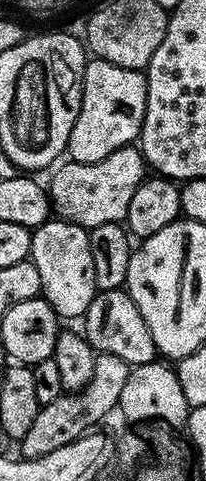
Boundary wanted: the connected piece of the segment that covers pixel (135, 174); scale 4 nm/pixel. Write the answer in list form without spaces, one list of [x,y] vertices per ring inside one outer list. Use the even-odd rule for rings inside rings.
[[[135,146],[113,150],[113,154],[109,154],[109,158],[101,158],[101,162],[82,164],[71,160],[66,163],[60,163],[50,173],[51,207],[58,219],[80,224],[88,230],[126,221],[129,202],[133,194],[137,194],[137,186],[143,184],[149,172],[149,165],[144,160],[142,151]]]

